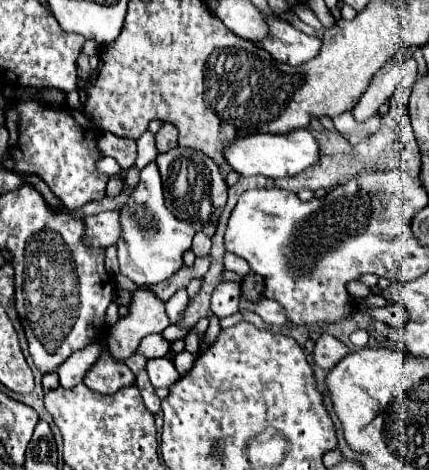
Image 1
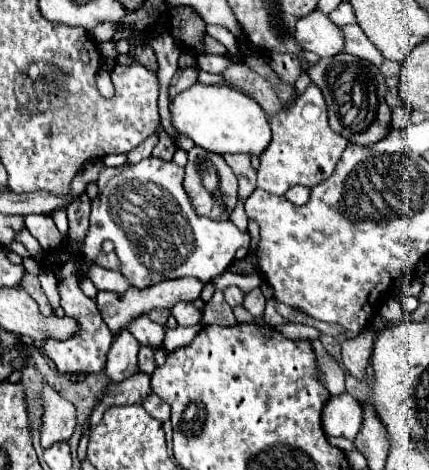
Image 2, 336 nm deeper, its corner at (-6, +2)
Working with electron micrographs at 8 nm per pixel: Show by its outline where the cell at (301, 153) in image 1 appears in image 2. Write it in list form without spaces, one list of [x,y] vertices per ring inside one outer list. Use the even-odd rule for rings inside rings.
[[[193,84],[169,104],[177,132],[187,134],[197,146],[215,154],[261,154],[271,142],[271,126],[263,108],[247,94],[227,86]]]

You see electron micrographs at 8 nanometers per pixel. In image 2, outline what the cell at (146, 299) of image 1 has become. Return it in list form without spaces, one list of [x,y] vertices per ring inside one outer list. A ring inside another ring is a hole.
[[[123,328],[115,336],[111,350],[107,354],[107,366],[105,366],[105,372],[113,382],[121,382],[139,370],[137,368],[139,348],[141,344],[135,340],[135,336],[131,336],[127,328]]]

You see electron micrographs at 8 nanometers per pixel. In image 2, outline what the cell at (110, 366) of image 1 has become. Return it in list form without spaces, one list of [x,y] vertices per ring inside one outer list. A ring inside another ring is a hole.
[[[137,372],[129,376],[123,382],[111,382],[105,388],[103,402],[97,406],[97,410],[91,414],[91,424],[97,424],[101,414],[111,408],[111,406],[127,406],[127,404],[137,404],[143,402],[151,394],[151,384],[149,384],[149,374]]]

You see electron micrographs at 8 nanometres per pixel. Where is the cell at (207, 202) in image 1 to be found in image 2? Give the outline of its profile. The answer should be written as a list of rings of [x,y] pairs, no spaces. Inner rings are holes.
[[[199,146],[189,150],[189,160],[185,166],[185,180],[183,188],[191,200],[191,206],[195,208],[195,214],[213,218],[213,220],[229,220],[235,204],[237,204],[237,180],[231,172],[229,164],[223,156],[207,152]]]

